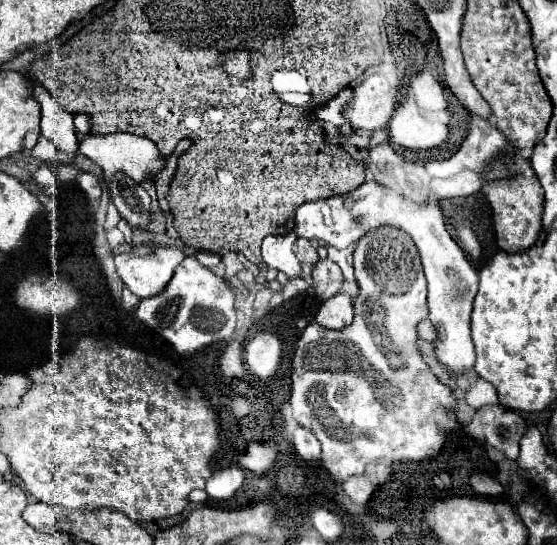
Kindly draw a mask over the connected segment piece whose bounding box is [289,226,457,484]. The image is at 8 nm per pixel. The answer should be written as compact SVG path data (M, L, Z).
M383 226L375 232L365 234L353 252L353 268L355 268L355 280L359 284L359 294L353 300L353 308L355 308L355 318L353 322L345 328L345 330L325 330L317 324L309 324L295 348L295 356L293 356L293 372L291 372L291 408L293 408L293 418L307 428L309 432L313 432L321 446L323 446L323 456L321 462L323 466L331 472L331 476L335 478L337 484L345 482L349 476L353 474L361 474L365 470L365 466L373 460L385 458L389 462L421 462L425 458L433 458L441 452L443 444L447 442L447 438L457 430L457 396L455 392L445 386L443 382L439 382L439 378L431 372L431 368L425 364L425 360L421 358L421 348L419 348L419 334L417 334L417 324L421 320L427 318L427 284L425 284L425 276L423 276L423 268L421 268L421 260L419 260L419 252L413 244L413 240L403 234L401 230Z

